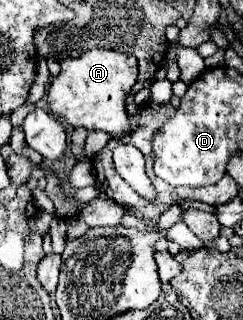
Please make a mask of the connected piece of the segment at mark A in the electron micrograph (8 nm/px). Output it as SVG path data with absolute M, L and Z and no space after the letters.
M93 48L79 58L67 58L61 62L61 72L51 80L47 90L49 110L63 118L71 128L85 128L87 132L101 130L113 138L121 138L129 128L129 114L125 98L137 82L137 58L115 50Z

